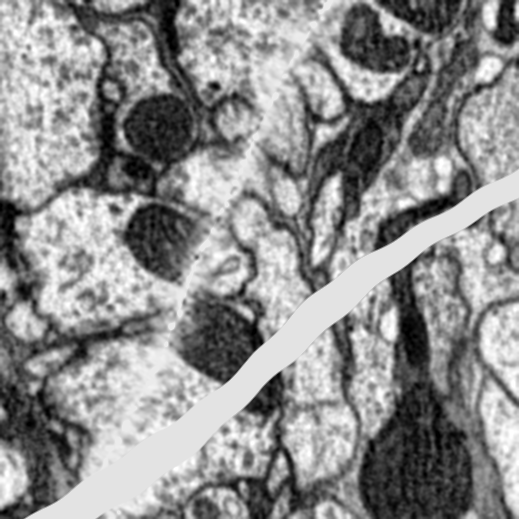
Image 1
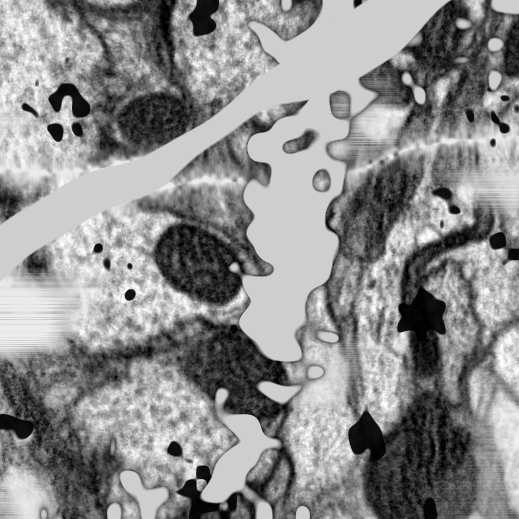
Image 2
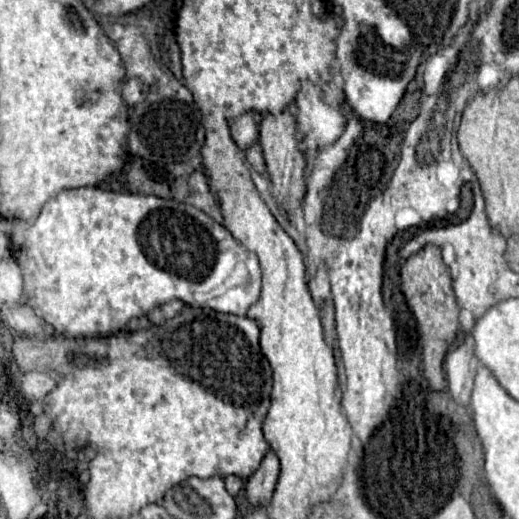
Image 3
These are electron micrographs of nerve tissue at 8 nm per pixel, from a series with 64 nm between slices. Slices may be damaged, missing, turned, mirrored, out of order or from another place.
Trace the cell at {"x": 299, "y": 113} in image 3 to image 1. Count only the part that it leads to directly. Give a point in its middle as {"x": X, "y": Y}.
{"x": 327, "y": 100}

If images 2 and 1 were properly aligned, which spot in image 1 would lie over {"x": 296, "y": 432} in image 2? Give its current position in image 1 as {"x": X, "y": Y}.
{"x": 293, "y": 431}

